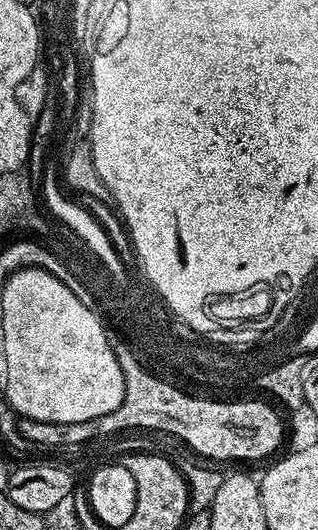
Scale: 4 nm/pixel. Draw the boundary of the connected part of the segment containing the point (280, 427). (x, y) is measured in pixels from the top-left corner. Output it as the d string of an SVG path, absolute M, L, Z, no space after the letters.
M115 334L107 339L113 348L113 356L117 364L121 364L123 373L123 399L113 412L88 422L38 422L32 418L19 418L18 433L27 437L37 448L43 448L49 442L76 442L76 439L87 438L87 435L96 434L96 431L113 430L120 426L138 426L148 432L164 430L183 441L184 447L190 448L196 455L207 450L203 456L209 460L213 454L243 454L239 460L243 464L251 464L254 458L270 459L279 441L285 438L285 422L279 419L277 411L268 403L260 407L249 406L212 406L207 402L192 401L183 398L183 394L175 394L175 390L167 390L167 386L159 386L155 378L147 378L139 366L135 366L135 358L123 350L123 342L115 338Z

